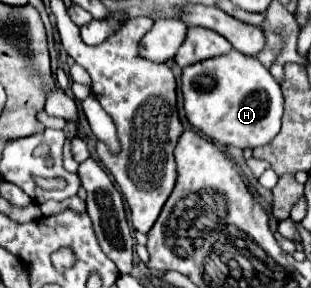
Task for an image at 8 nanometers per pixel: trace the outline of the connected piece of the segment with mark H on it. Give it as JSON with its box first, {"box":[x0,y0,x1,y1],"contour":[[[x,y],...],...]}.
{"box":[181,50,283,148],"contour":[[[237,50],[183,68],[181,90],[187,120],[207,138],[237,148],[257,148],[275,138],[281,128],[283,94],[271,72],[255,58]]]}

